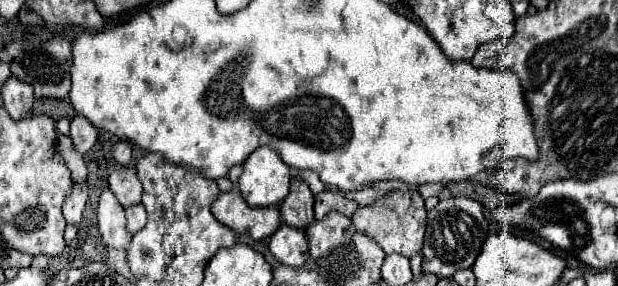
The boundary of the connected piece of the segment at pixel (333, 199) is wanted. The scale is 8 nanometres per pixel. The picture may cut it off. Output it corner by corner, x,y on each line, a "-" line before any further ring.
325,190
315,196
315,220
321,220
331,210
337,210
345,216
351,216
355,212
355,208
357,208
357,202
345,198
337,190

